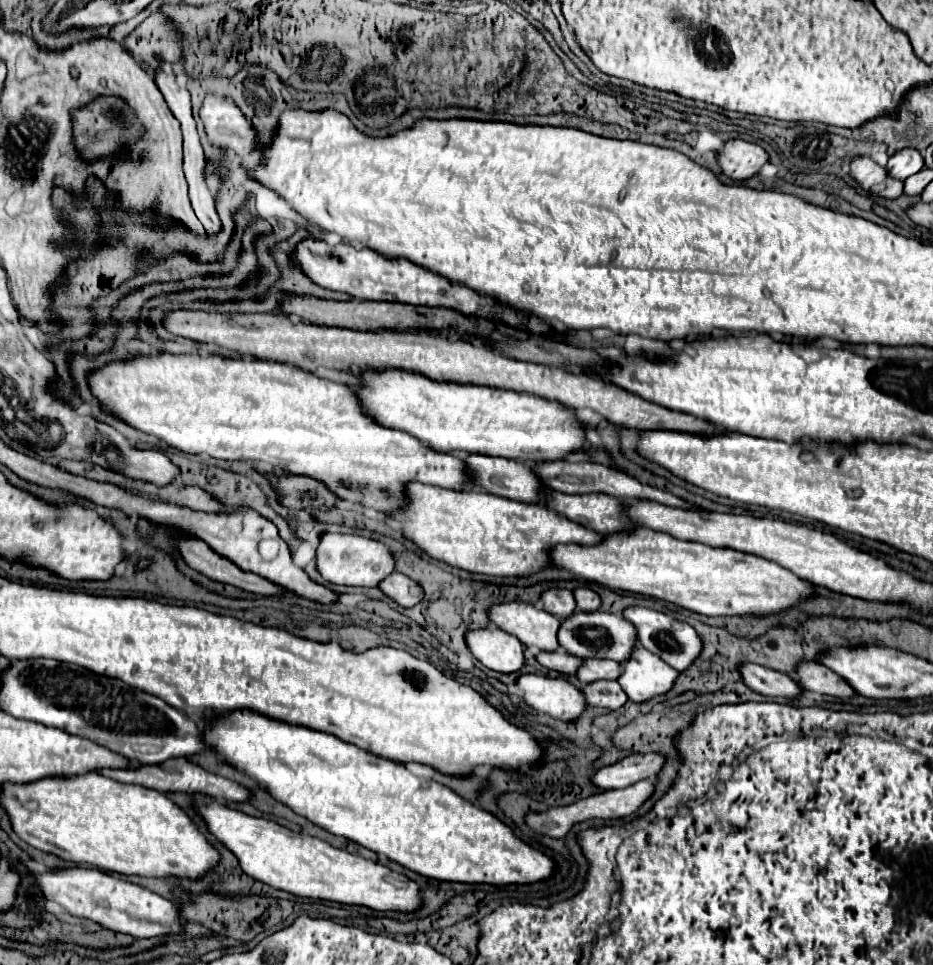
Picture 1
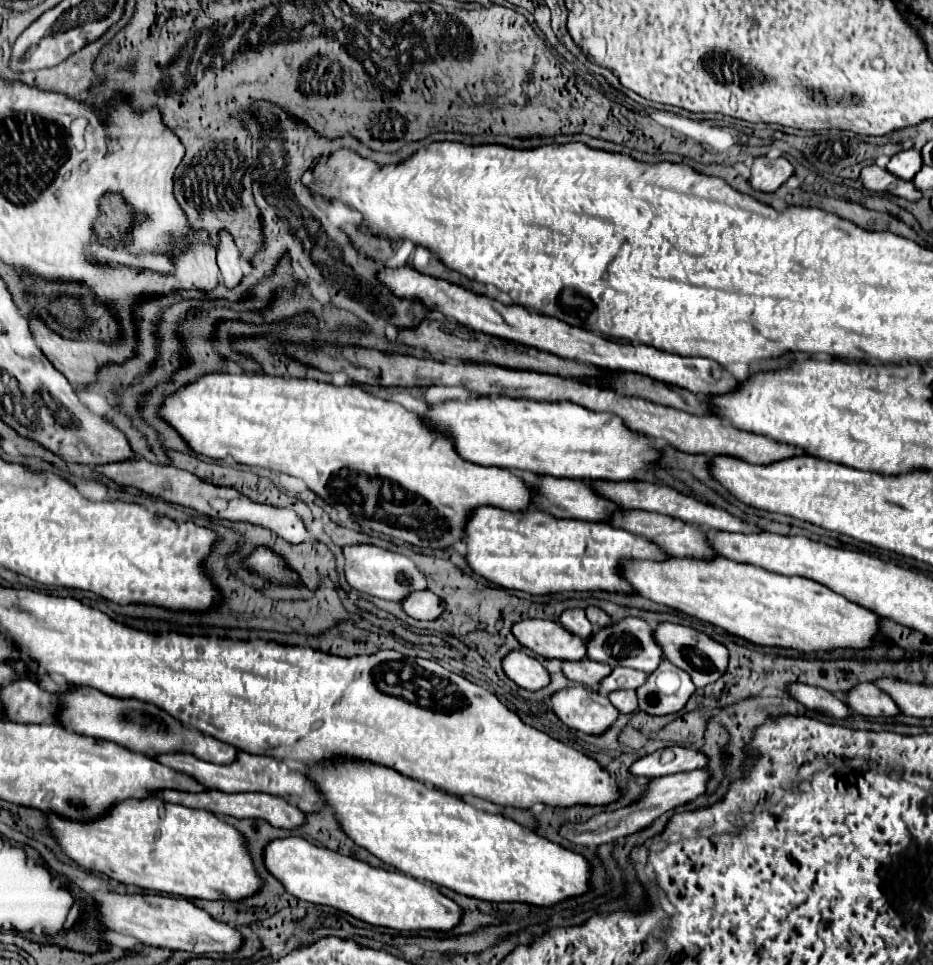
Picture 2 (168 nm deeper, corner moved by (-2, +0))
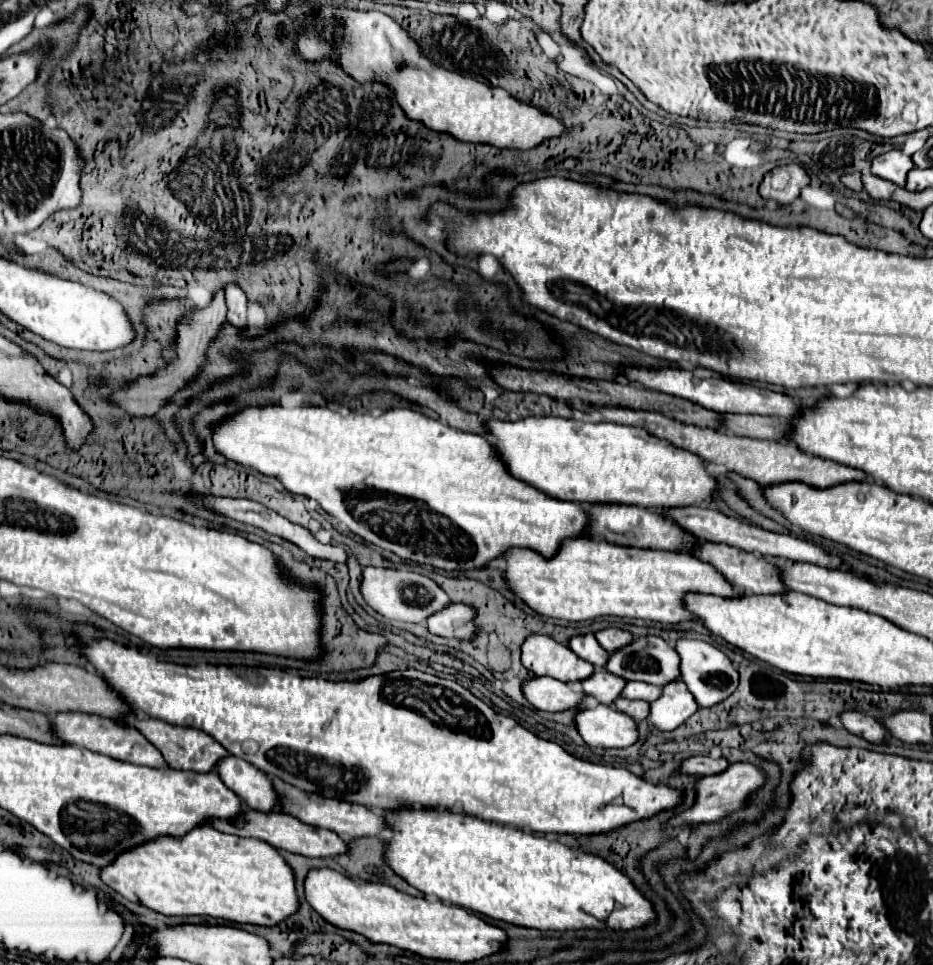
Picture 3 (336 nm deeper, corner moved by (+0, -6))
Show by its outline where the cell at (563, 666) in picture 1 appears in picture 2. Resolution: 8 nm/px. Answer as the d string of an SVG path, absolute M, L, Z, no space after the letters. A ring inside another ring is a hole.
M588 658L578 660L578 662L564 662L562 670L564 670L564 676L568 680L584 684L588 688L600 686L600 678L606 678L612 672L610 666L604 666L600 662L588 660Z

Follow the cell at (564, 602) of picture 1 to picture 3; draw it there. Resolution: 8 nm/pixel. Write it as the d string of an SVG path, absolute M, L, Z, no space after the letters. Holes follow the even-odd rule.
M582 634L582 636L572 636L568 646L584 660L592 662L594 666L602 668L602 664L606 664L606 656L608 652L598 644L598 640L592 634Z

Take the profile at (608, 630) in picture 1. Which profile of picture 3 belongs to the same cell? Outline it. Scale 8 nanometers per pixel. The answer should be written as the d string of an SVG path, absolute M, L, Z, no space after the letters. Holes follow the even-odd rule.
M660 636L636 638L630 644L614 650L604 668L610 674L616 674L624 680L640 680L640 682L648 682L648 684L654 684L654 686L668 684L670 680L676 680L680 676L680 672L678 672L678 652L672 646L668 646Z

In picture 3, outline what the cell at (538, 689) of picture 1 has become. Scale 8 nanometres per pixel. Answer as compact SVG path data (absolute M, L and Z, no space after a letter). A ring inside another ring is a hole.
M604 704L576 710L574 726L592 748L626 748L638 740L636 722Z

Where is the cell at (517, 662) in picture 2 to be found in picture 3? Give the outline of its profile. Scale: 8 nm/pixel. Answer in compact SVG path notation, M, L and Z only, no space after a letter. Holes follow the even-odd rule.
M532 676L522 680L524 698L538 710L560 712L582 708L582 692L568 688L566 682L554 680L550 676Z

